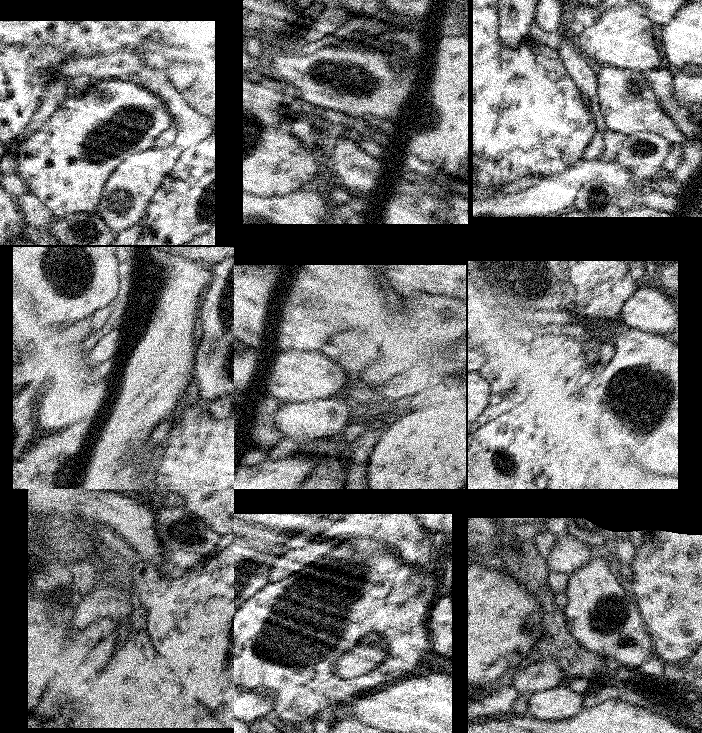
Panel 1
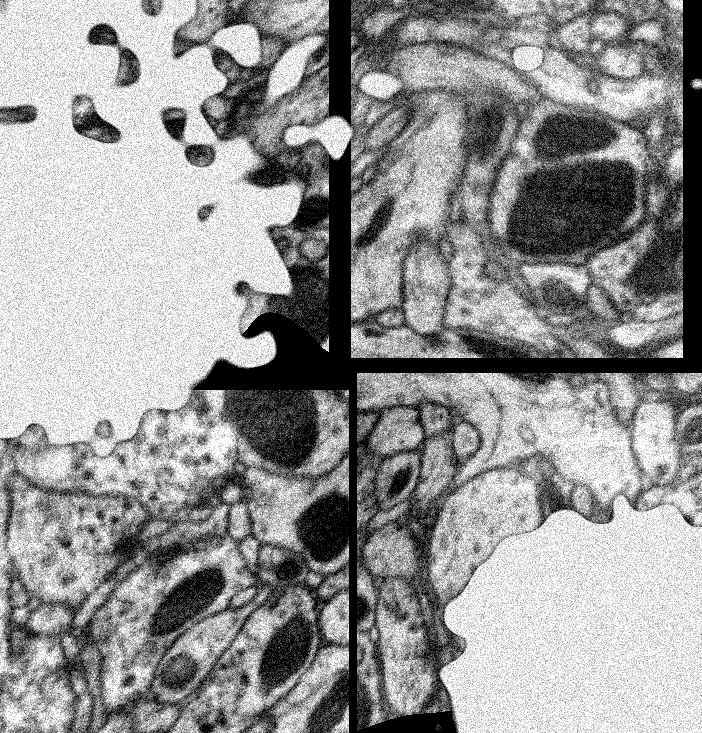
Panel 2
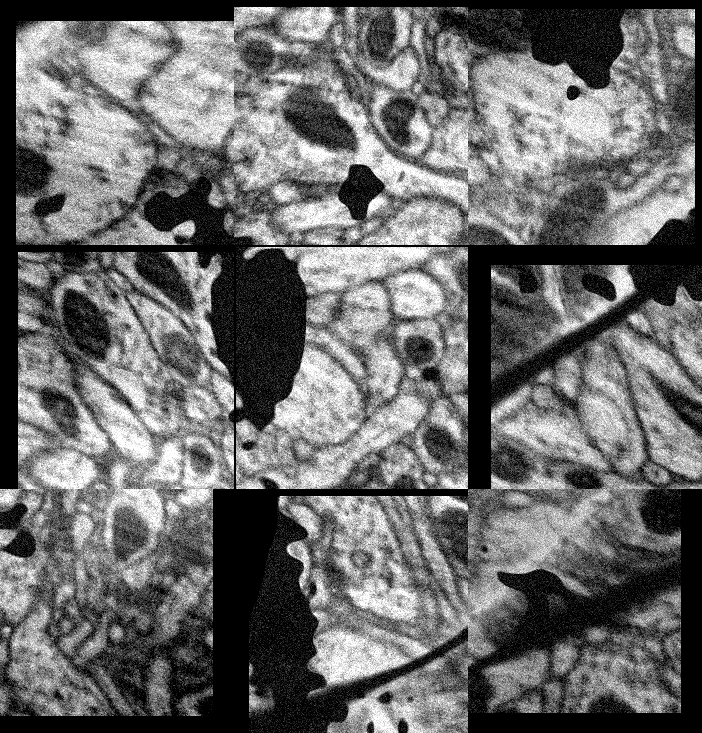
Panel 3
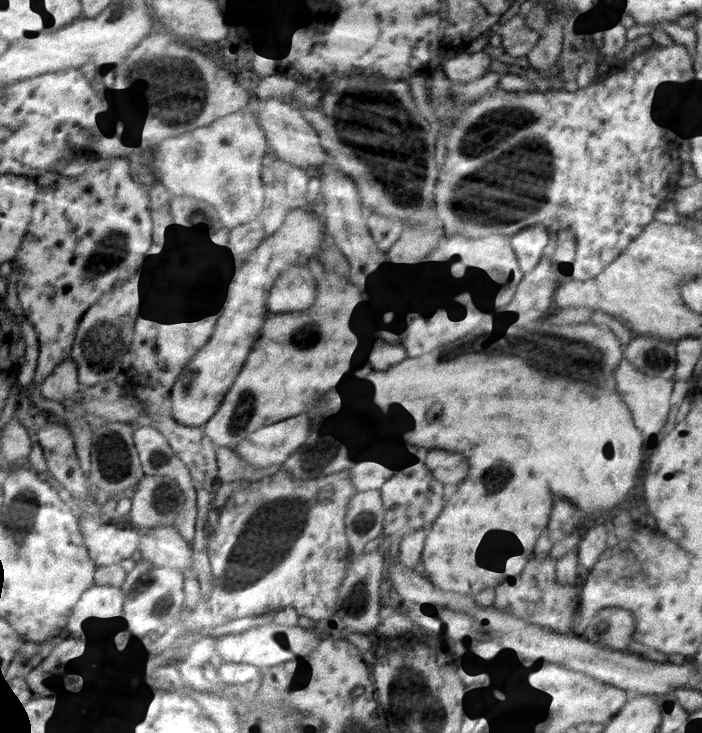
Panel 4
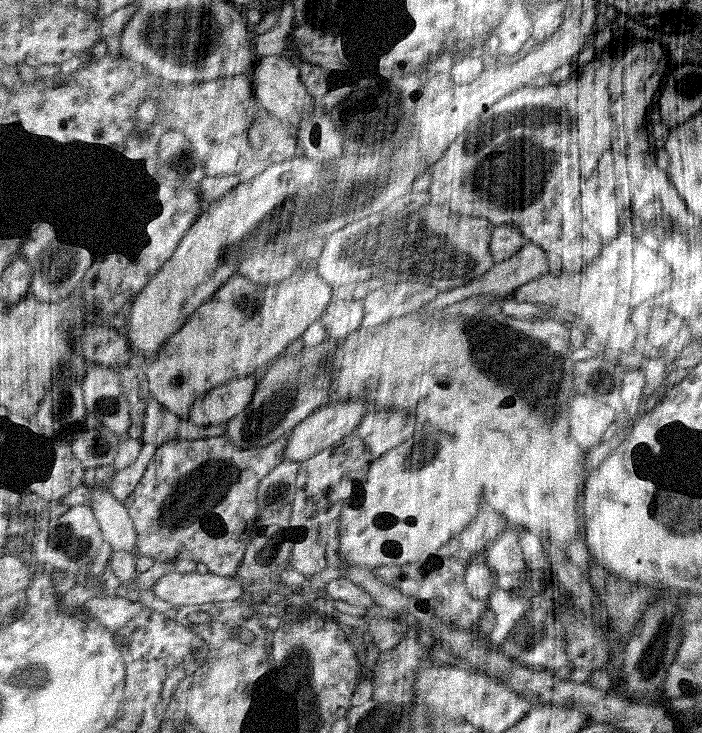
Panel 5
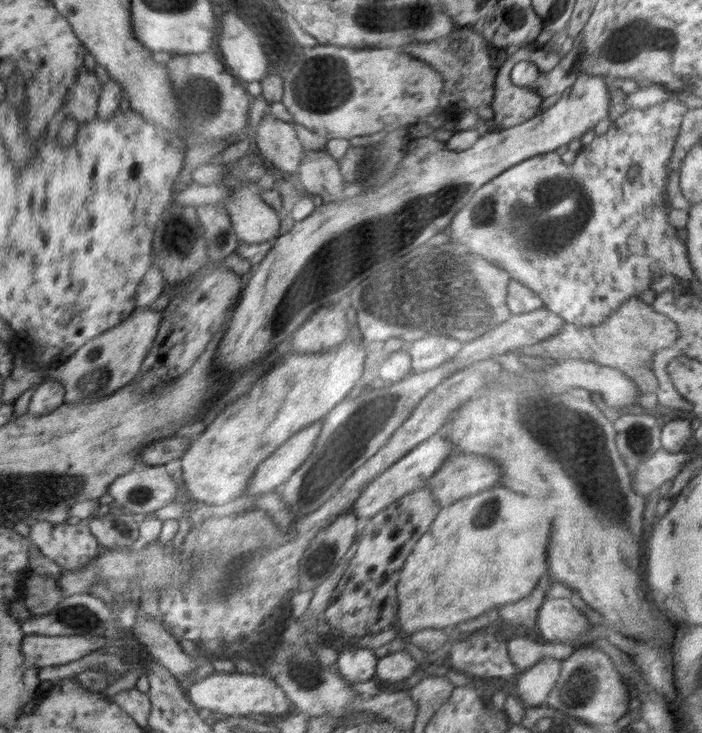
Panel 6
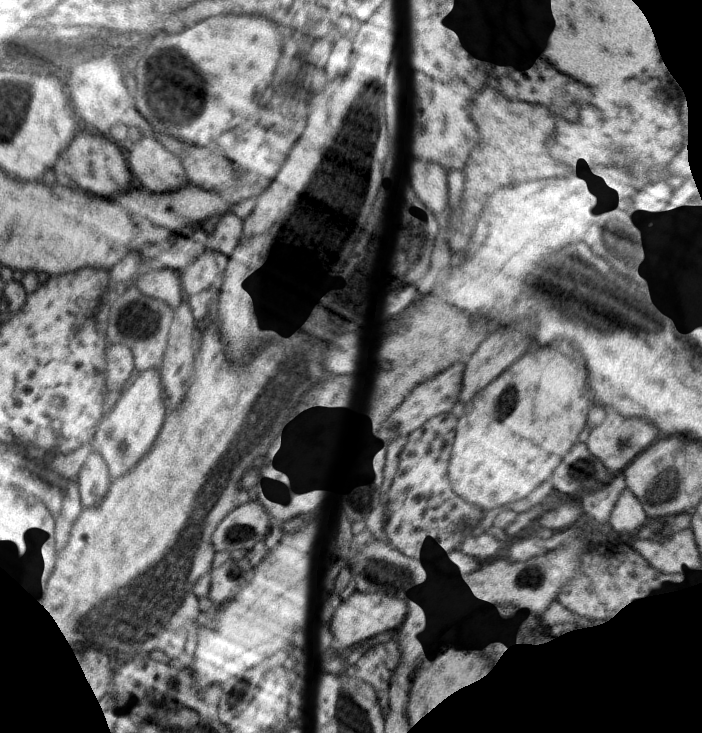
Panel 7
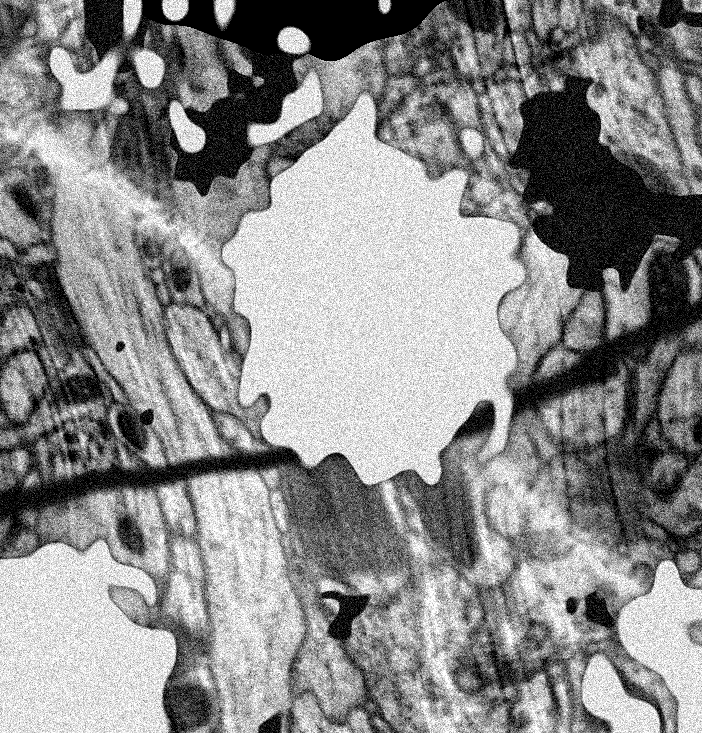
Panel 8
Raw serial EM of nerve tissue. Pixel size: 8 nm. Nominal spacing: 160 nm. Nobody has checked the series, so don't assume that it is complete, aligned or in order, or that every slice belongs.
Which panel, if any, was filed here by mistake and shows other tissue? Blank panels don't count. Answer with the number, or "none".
none

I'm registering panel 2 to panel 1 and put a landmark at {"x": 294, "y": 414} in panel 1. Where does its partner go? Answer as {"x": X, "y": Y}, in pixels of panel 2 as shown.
{"x": 375, "y": 482}

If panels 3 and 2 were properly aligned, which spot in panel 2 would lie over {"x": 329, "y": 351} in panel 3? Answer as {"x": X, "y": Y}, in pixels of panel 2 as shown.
{"x": 465, "y": 479}

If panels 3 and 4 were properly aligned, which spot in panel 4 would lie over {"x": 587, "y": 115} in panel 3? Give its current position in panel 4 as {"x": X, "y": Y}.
{"x": 352, "y": 26}

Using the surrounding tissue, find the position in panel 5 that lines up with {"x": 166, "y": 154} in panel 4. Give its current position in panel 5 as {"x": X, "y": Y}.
{"x": 159, "y": 95}

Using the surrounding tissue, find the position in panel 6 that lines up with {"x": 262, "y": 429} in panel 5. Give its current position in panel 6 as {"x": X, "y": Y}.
{"x": 312, "y": 492}

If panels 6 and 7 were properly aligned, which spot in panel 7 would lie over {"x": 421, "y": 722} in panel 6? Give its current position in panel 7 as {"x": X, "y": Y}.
{"x": 547, "y": 579}

